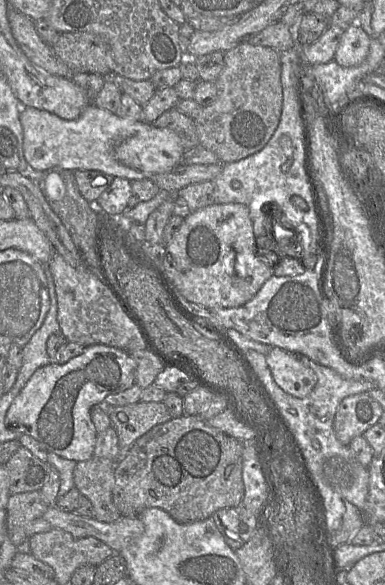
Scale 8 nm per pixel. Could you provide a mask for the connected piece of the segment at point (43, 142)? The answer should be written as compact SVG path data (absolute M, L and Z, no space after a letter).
M88 105L74 120L63 119L46 110L22 107L20 121L23 128L23 153L27 163L36 171L46 171L53 167L76 171L96 170L113 177L129 181L150 179L172 170L181 163L185 148L179 136L171 129L157 128L143 120L121 118L115 113Z

